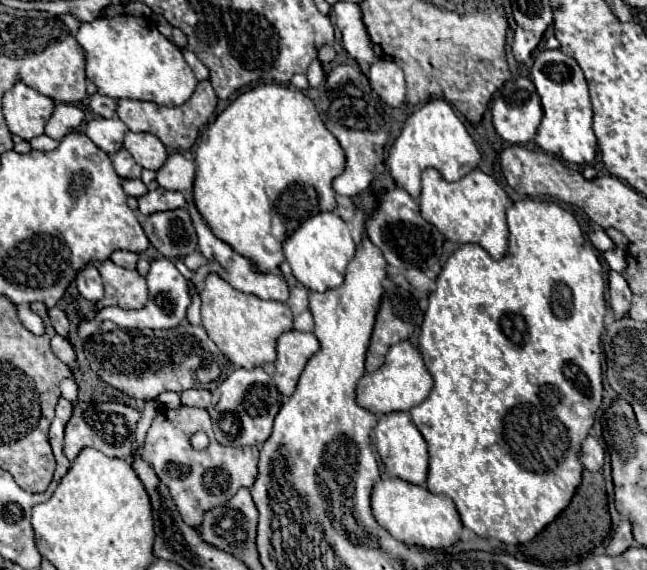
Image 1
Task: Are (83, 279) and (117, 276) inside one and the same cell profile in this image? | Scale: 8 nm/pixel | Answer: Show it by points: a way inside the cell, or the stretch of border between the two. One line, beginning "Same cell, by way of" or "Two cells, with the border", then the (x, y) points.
Two cells, with the border (94, 304), (96, 302), (99, 302), (104, 297), (103, 280), (95, 264)

